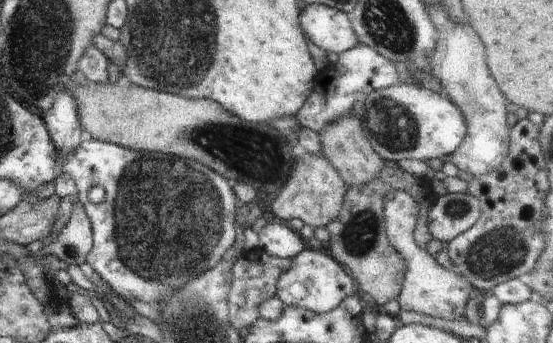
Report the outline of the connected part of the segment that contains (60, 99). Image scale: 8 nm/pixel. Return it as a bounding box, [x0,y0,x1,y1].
[44,90,85,157]

